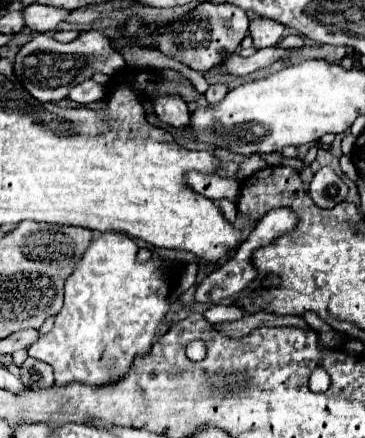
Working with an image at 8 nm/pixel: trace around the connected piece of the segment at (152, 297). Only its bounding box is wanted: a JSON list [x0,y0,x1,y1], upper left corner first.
[28,233,178,387]

